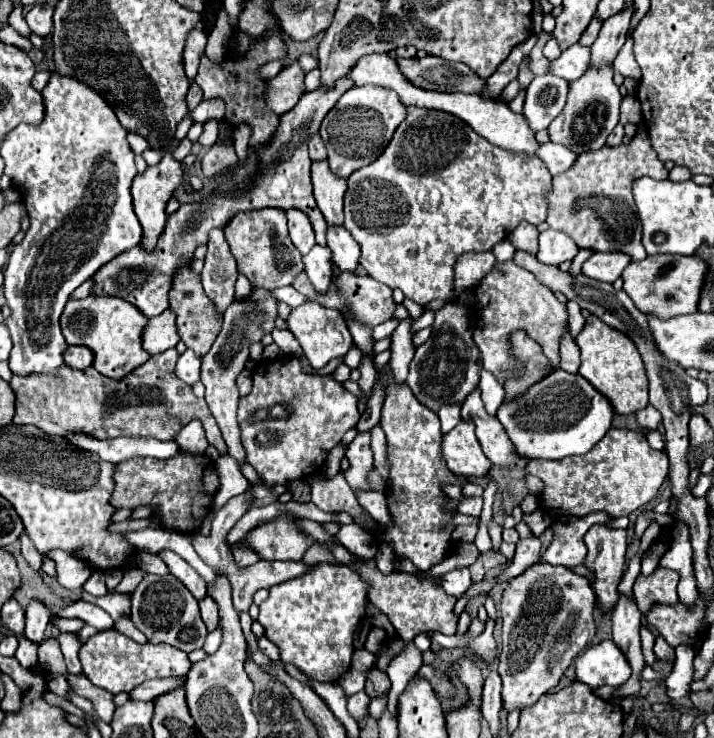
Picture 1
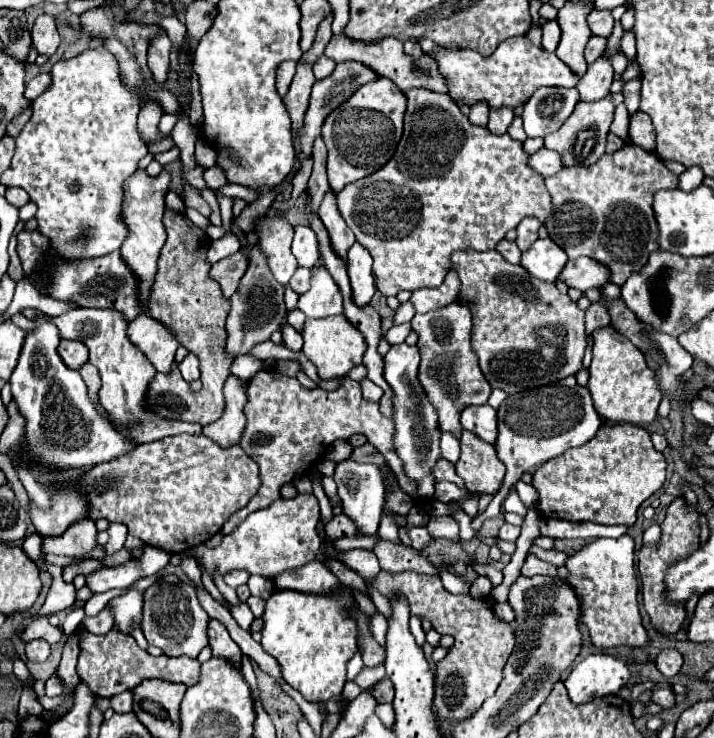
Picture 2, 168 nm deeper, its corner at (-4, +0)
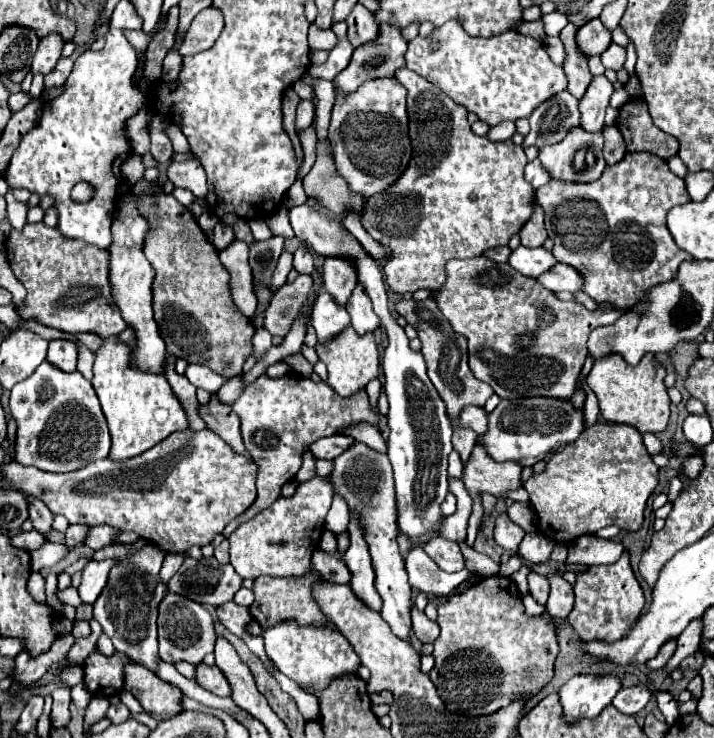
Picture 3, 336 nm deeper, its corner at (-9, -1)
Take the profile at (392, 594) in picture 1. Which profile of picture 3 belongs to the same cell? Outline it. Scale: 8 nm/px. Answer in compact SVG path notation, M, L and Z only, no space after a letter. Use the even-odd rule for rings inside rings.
M485 577L473 583L461 595L437 597L437 615L441 635L433 643L435 667L431 669L429 677L449 711L461 715L489 715L509 705L519 693L539 693L553 677L553 663L559 653L555 627L543 617L531 619L523 613L519 591L509 577Z

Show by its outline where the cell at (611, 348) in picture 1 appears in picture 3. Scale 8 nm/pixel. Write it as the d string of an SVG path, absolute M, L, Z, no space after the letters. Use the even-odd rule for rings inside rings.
M617 353L611 357L599 357L587 377L587 385L599 399L599 409L605 421L633 425L639 433L659 433L669 421L669 395L663 383L665 367L653 353L645 353L639 365L627 365Z

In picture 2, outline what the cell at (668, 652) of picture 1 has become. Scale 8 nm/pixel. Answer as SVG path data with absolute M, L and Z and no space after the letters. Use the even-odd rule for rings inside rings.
M628 534L620 538L598 538L574 556L570 556L564 566L568 568L566 582L576 592L580 602L580 622L588 626L590 640L596 648L638 648L648 642L646 630L640 624L638 610L634 540Z

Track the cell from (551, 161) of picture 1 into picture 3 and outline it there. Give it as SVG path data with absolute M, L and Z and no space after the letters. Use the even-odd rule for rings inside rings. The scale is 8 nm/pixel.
M533 159L533 161L527 163L527 167L525 167L525 179L533 185L533 189L539 189L547 181L551 181L551 177L547 177L547 169L543 169L543 165L541 165L539 159Z

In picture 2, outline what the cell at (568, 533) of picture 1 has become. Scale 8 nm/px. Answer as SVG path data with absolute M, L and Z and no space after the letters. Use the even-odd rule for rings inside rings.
M536 544L530 548L530 554L538 556L540 560L550 562L550 564L554 564L554 566L562 566L562 564L566 562L566 558L568 558L564 552L558 552L558 550L544 550L544 548L538 548Z

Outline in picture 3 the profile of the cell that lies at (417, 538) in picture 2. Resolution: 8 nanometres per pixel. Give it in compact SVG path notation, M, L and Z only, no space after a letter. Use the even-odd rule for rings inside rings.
M435 537L427 545L423 545L423 549L447 573L455 573L465 567L463 553L461 553L459 545L453 541L447 541L443 537Z

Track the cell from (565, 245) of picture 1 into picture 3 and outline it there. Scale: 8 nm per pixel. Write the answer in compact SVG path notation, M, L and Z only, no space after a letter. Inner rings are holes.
M519 245L509 257L509 265L527 277L539 277L547 273L551 265L557 265L557 261L555 261L555 255L547 251L545 247L529 249L529 247Z

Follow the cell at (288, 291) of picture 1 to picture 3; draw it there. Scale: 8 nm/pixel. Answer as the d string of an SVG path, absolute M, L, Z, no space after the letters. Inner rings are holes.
M323 289L313 305L311 325L317 331L317 339L325 341L349 325L349 313L345 305L335 305L335 297L329 297L329 293Z

